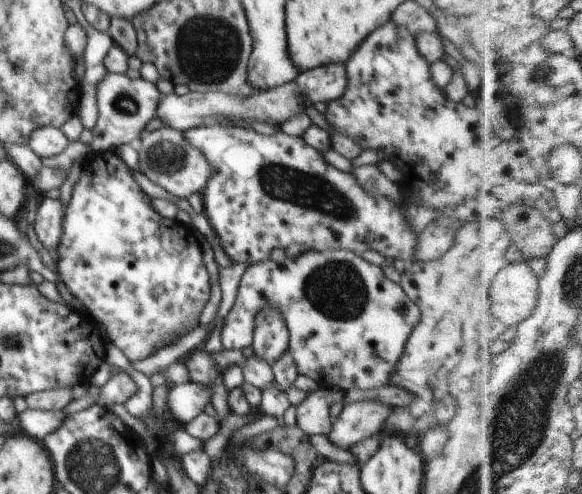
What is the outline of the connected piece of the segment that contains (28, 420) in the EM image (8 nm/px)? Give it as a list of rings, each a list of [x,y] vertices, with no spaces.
[[[30,408],[17,416],[20,431],[38,441],[42,441],[46,435],[56,431],[60,425],[64,425],[64,419],[66,419],[66,413],[62,410],[46,411]]]

